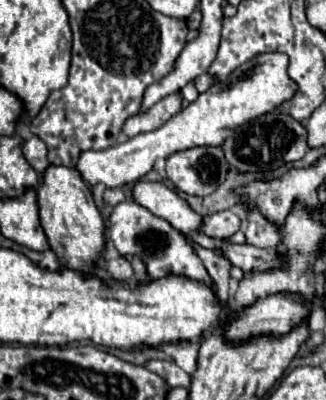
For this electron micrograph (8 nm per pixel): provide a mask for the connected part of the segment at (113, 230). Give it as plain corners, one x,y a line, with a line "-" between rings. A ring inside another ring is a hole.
124,200
114,206
112,216
110,216
108,238
114,242
120,256
126,256
126,258
140,256
142,258
148,278
152,282
174,274
174,276
186,276
186,278
198,280
198,282
214,288
210,274
206,272
200,256
196,254
192,244
186,240
186,236
182,236
176,228
172,228
164,218
154,216
150,210
144,210
142,206
138,206
132,200

